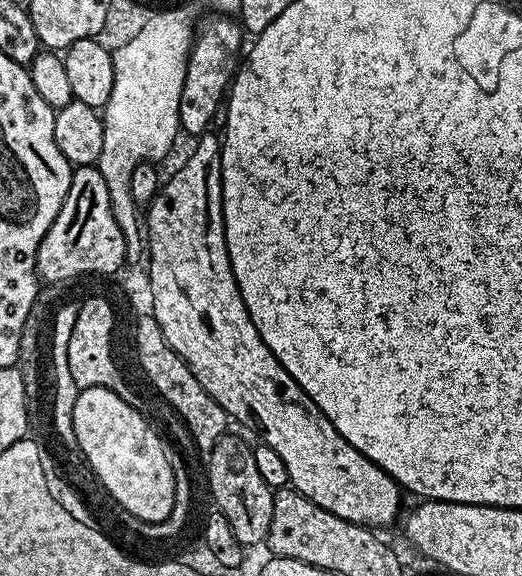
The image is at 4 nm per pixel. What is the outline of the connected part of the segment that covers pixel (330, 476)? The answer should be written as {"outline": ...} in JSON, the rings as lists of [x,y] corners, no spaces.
{"outline":[[[203,135],[199,139],[196,152],[192,155],[192,158],[188,159],[188,162],[181,167],[178,173],[169,177],[159,187],[154,199],[151,200],[144,212],[144,232],[148,237],[148,256],[150,252],[148,271],[150,273],[152,298],[154,299],[153,315],[156,318],[156,322],[160,326],[160,330],[164,330],[164,338],[170,343],[174,353],[190,367],[192,374],[198,379],[200,386],[204,386],[207,394],[212,398],[216,398],[216,402],[224,409],[227,417],[234,419],[235,416],[238,420],[251,420],[258,427],[258,432],[262,435],[262,438],[260,438],[261,443],[271,447],[280,456],[284,465],[287,466],[289,487],[295,488],[304,498],[316,502],[316,506],[320,506],[324,510],[328,510],[332,514],[336,514],[353,524],[365,524],[367,526],[390,524],[398,516],[398,507],[402,504],[402,496],[404,497],[403,489],[379,464],[372,463],[363,452],[351,446],[338,433],[336,426],[332,426],[332,422],[328,417],[318,411],[316,402],[312,402],[312,398],[308,398],[305,390],[292,378],[292,374],[288,374],[285,366],[274,357],[272,350],[260,338],[260,334],[256,330],[256,326],[244,306],[244,298],[238,289],[238,283],[230,265],[230,255],[226,249],[226,227],[224,226],[224,218],[222,217],[222,145],[217,135],[215,137],[210,135]]]}

